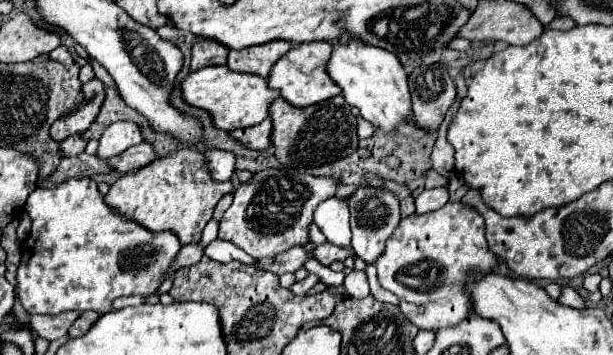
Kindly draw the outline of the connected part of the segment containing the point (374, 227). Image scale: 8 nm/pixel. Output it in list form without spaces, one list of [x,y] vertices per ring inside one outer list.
[[[365,187],[357,189],[349,197],[349,209],[351,209],[351,247],[357,257],[361,257],[367,265],[375,265],[377,257],[385,251],[385,241],[391,237],[399,223],[399,203],[387,189],[375,189]]]

